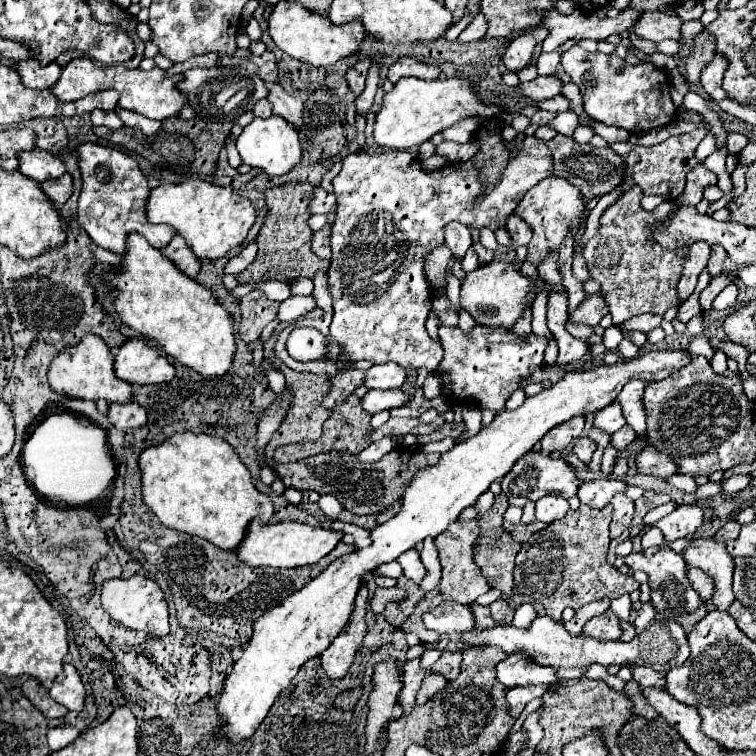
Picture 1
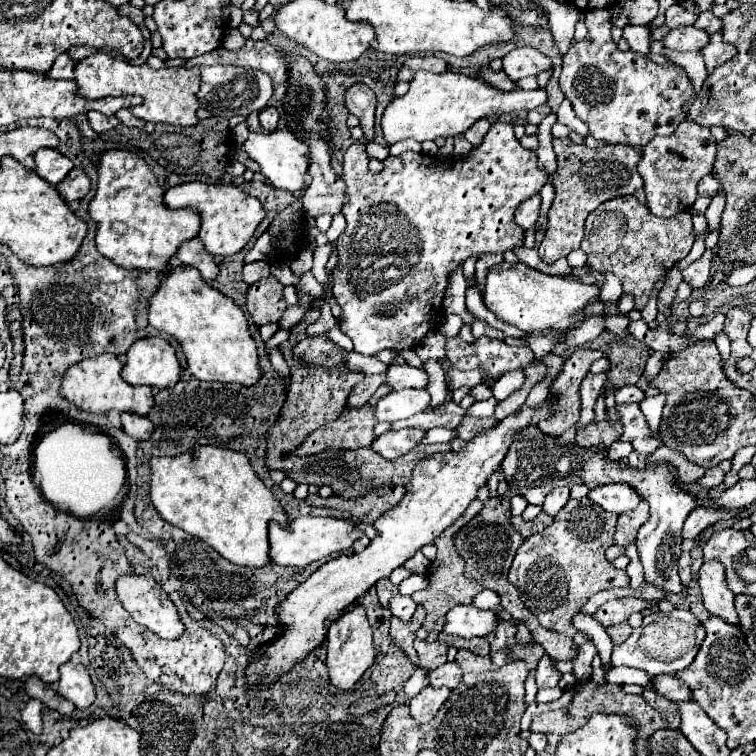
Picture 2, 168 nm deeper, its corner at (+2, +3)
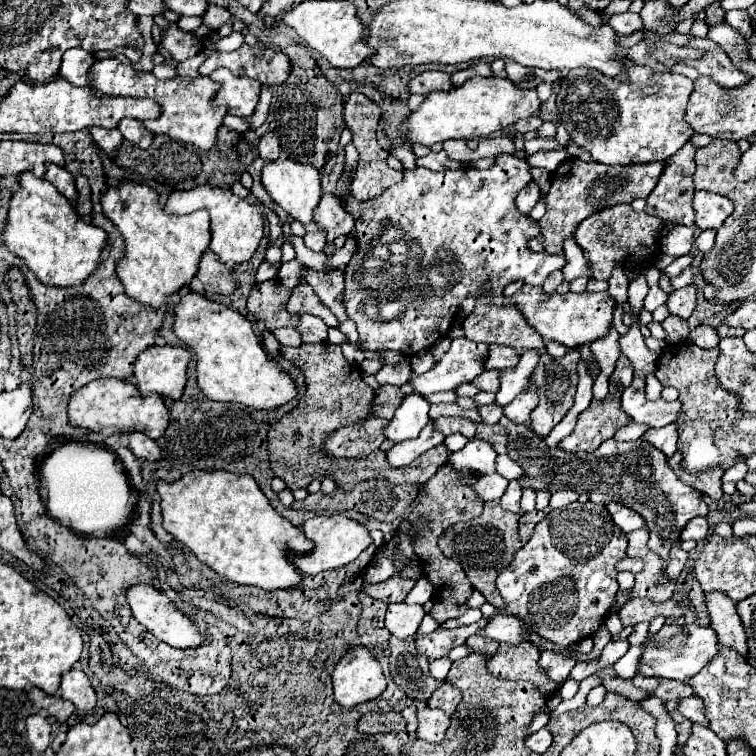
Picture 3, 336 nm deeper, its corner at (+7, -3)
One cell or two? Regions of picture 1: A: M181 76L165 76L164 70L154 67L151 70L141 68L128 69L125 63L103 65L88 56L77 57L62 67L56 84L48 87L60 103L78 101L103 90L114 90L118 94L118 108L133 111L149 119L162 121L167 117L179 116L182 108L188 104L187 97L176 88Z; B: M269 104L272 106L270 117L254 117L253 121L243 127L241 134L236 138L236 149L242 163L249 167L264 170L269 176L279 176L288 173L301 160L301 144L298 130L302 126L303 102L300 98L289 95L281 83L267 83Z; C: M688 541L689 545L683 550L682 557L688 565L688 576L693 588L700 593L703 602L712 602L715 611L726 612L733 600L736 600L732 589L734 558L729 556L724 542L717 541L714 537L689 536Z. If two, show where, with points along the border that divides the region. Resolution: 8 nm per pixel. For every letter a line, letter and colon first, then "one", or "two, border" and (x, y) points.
A: one
B: two, border (272, 114), (280, 114), (298, 129)
C: two, border (688, 567), (698, 567), (713, 579), (714, 593), (710, 600)

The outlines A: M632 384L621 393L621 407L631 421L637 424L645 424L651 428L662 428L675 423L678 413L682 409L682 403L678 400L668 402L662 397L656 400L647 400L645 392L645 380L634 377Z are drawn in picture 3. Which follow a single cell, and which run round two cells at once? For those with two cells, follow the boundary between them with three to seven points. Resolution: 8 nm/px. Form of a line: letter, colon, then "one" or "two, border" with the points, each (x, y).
A: one

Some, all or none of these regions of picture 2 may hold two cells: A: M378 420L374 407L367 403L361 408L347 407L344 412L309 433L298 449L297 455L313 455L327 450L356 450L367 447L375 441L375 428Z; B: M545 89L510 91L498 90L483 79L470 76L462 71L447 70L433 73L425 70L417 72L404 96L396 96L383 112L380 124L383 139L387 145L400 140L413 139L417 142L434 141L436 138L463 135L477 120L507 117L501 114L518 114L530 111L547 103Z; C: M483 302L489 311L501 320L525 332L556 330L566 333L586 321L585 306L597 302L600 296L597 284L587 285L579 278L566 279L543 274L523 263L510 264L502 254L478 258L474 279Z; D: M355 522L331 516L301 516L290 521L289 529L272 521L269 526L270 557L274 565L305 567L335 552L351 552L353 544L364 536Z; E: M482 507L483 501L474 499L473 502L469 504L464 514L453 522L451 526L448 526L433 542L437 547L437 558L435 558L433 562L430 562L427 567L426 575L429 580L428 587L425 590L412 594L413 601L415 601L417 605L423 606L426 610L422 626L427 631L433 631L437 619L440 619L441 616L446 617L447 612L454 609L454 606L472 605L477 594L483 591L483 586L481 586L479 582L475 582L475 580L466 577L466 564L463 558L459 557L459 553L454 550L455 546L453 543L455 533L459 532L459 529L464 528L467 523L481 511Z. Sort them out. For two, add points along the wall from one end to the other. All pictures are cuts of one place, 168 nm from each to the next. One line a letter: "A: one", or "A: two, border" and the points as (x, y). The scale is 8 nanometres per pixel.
A: one
B: one
C: two, border (503, 260), (487, 275), (482, 295)
D: one
E: one

